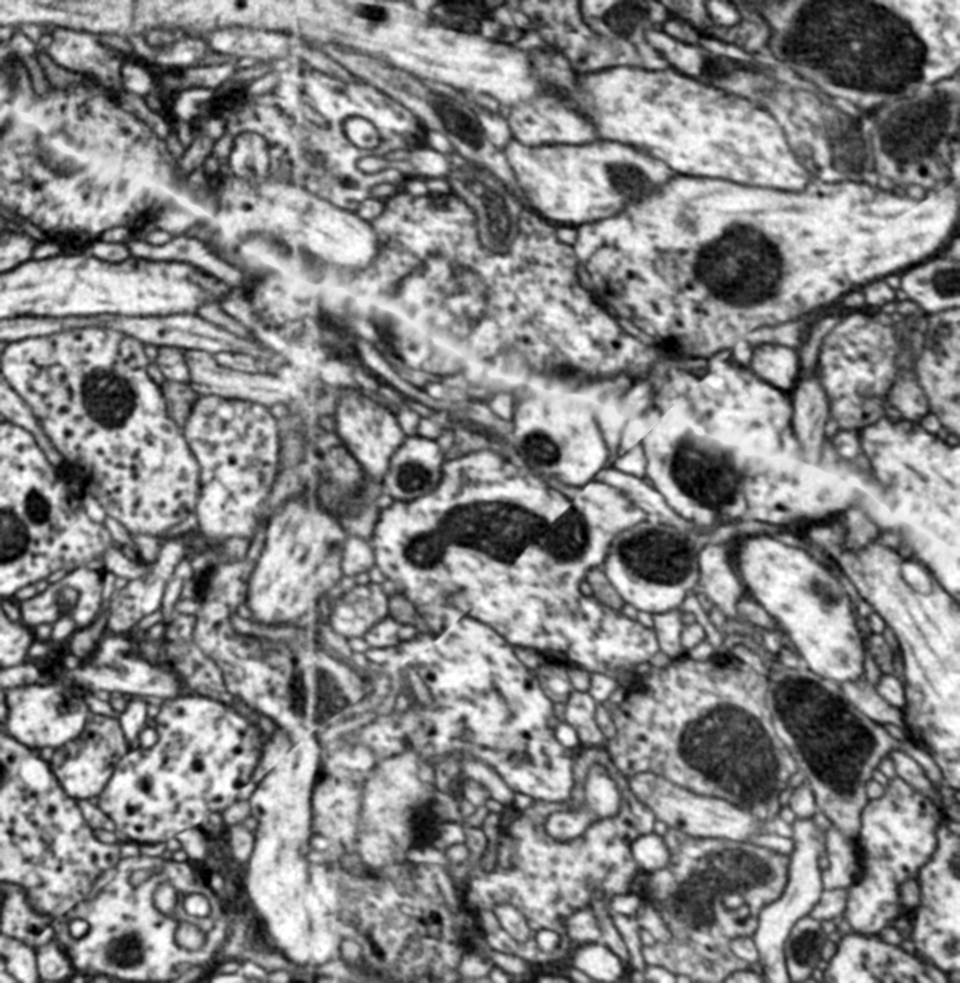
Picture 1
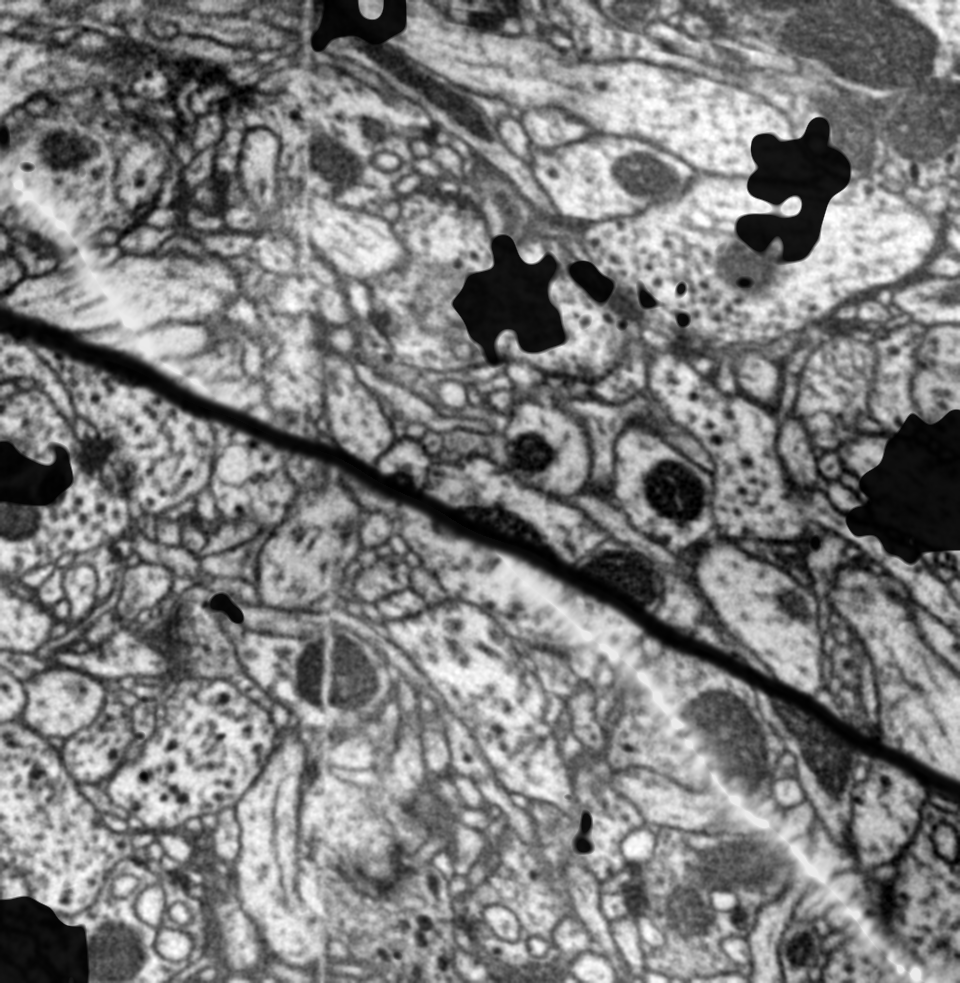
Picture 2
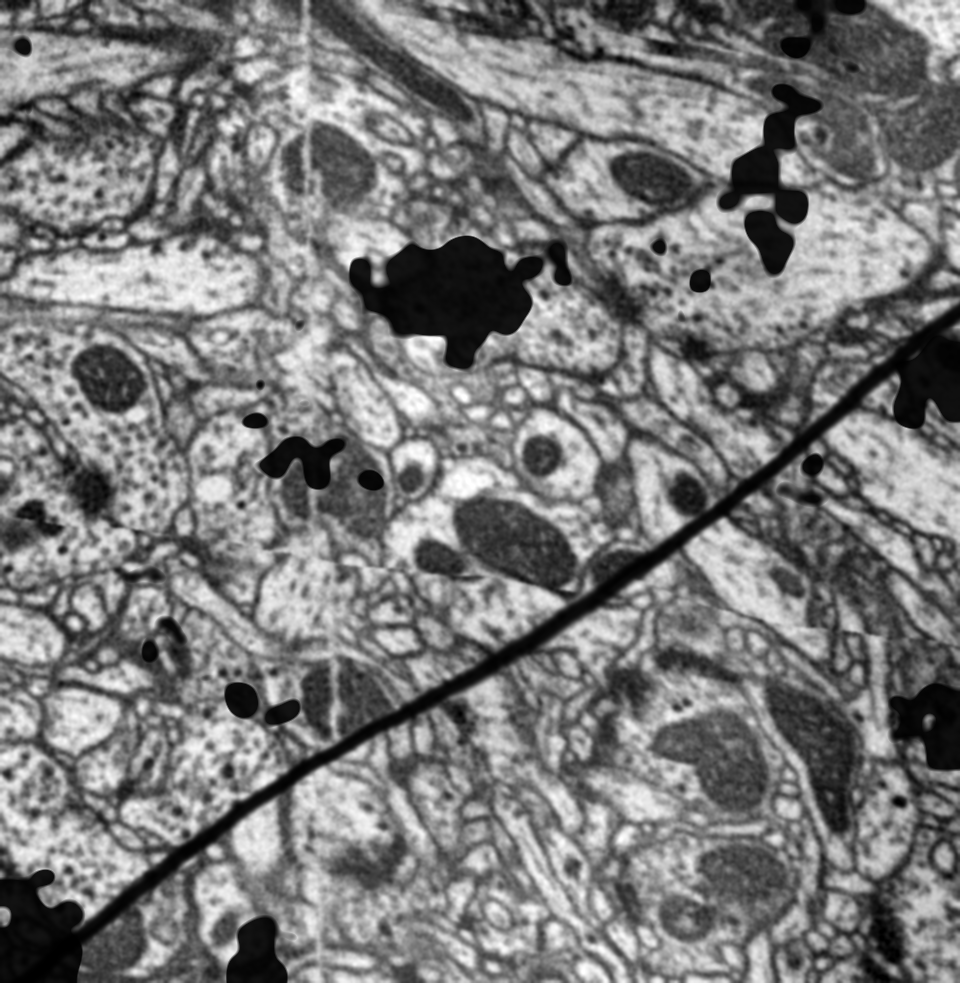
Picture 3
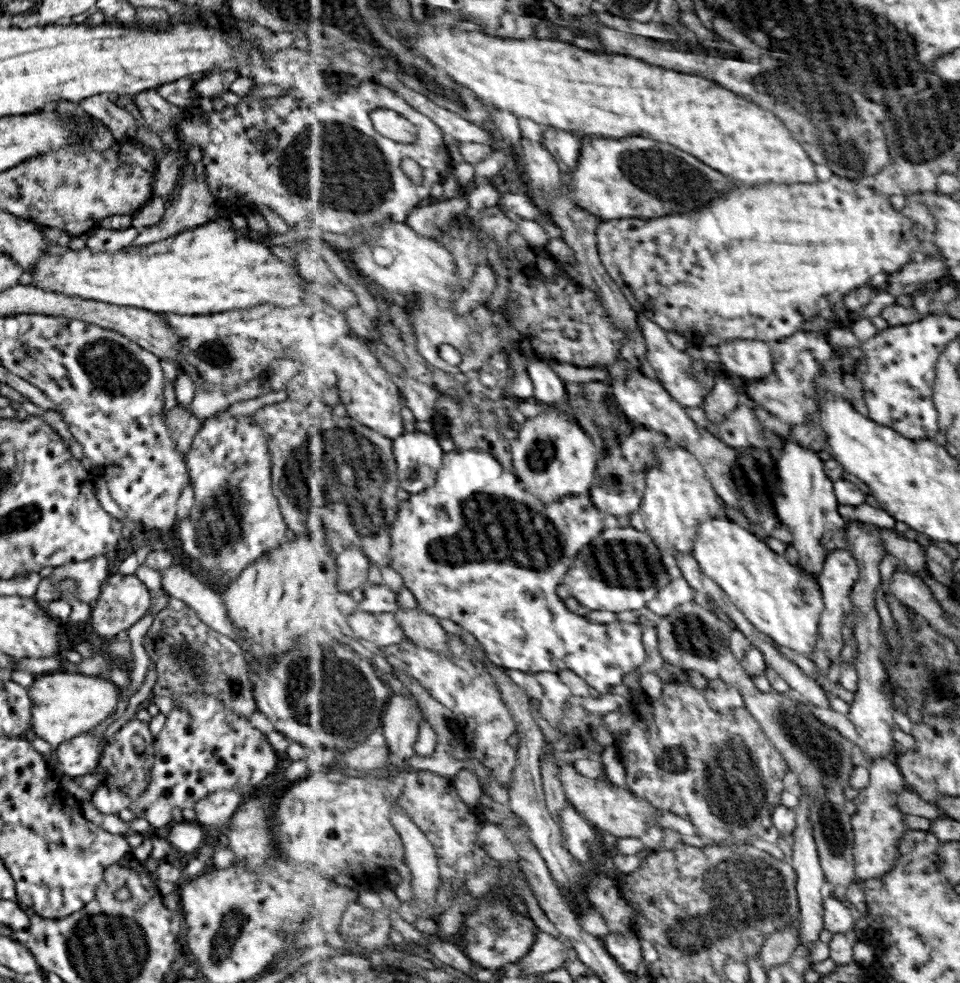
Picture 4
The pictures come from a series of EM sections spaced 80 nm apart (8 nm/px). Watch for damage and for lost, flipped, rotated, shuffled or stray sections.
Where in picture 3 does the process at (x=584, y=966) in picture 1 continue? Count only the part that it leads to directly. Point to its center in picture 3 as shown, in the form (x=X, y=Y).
(x=590, y=970)

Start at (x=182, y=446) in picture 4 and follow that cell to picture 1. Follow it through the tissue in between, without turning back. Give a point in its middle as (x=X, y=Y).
(x=178, y=398)

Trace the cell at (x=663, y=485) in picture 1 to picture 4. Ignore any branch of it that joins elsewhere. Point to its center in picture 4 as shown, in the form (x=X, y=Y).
(x=678, y=498)

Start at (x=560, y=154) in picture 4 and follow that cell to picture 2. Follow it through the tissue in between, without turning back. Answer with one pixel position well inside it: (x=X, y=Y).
(x=548, y=128)

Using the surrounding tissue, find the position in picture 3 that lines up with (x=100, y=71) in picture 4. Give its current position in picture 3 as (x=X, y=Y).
(x=91, y=71)

